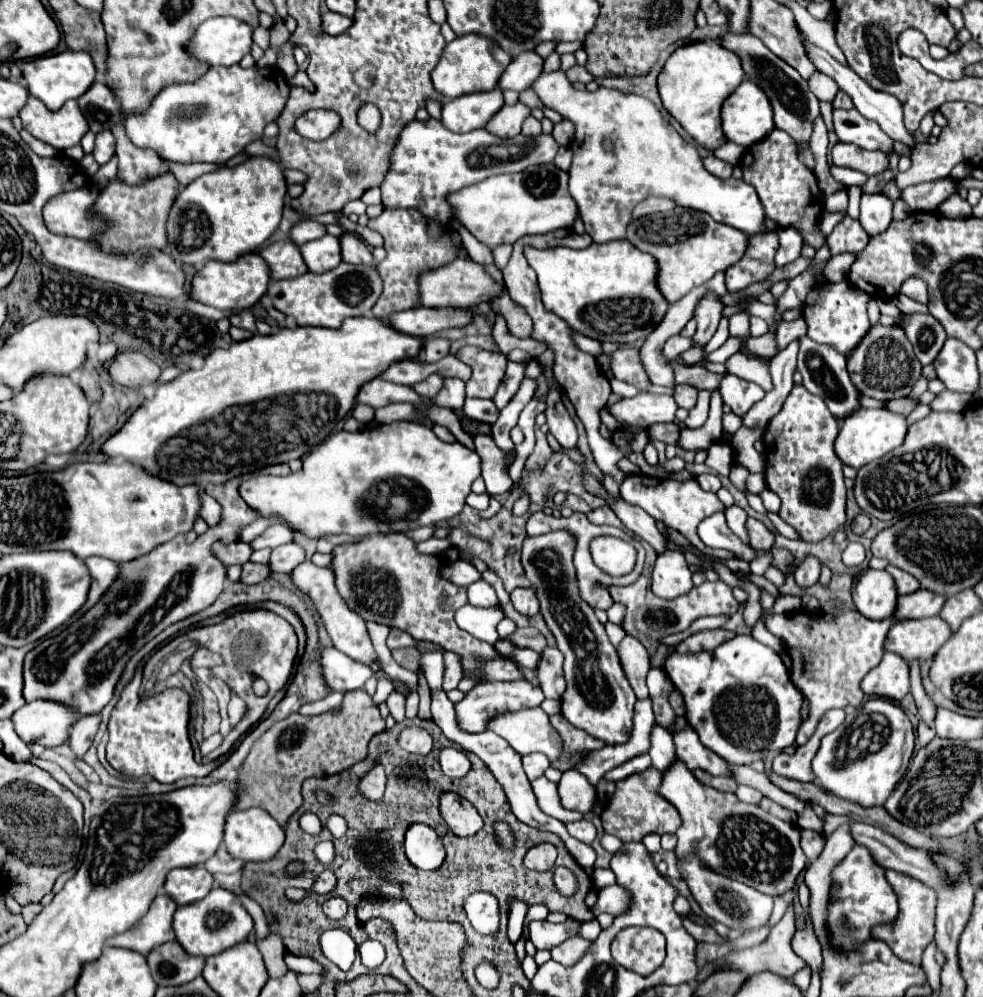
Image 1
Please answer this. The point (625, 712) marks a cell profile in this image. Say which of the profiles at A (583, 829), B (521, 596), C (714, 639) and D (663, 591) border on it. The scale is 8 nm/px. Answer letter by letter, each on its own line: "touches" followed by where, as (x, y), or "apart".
A: apart
B: touches (536, 597)
C: apart
D: apart

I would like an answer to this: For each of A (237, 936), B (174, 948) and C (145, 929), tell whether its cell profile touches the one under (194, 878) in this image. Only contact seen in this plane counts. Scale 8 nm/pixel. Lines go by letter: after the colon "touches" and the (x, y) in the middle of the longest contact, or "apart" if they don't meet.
A: touches (199, 900)
B: apart
C: touches (171, 897)

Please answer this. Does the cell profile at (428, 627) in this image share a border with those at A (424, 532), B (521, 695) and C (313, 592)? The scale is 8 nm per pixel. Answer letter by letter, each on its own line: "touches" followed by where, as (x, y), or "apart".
A: touches (410, 538)
B: touches (501, 680)
C: touches (342, 597)

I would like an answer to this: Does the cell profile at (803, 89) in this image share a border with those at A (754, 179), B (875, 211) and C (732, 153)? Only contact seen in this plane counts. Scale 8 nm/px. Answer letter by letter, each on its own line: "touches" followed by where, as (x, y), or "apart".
A: touches (795, 148)
B: apart
C: apart

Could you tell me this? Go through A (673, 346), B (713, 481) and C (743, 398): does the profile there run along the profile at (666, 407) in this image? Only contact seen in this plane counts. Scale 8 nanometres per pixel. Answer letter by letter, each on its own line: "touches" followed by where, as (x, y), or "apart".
A: apart
B: apart
C: apart

